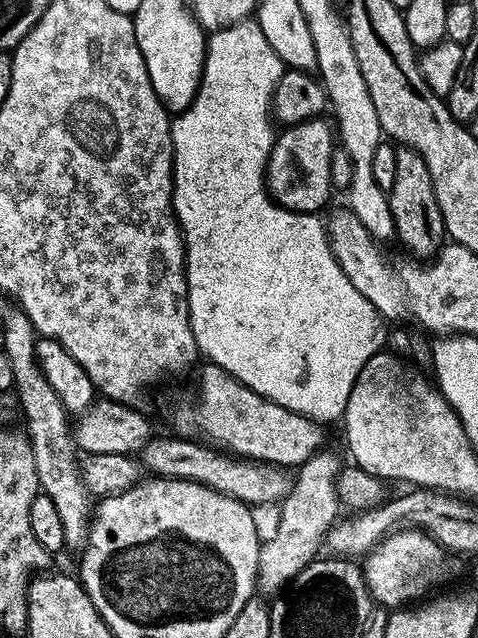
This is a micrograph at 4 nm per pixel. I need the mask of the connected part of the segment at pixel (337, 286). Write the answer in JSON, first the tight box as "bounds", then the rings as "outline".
{"bounds":[170,21,386,425],"outline":[[[243,21],[234,23],[230,27],[224,28],[222,31],[215,31],[209,36],[206,44],[206,64],[202,70],[202,80],[198,86],[198,92],[195,93],[194,99],[186,106],[186,110],[179,111],[173,116],[170,132],[172,133],[172,145],[174,146],[174,218],[178,221],[178,228],[182,230],[182,242],[186,244],[186,288],[188,289],[188,309],[190,310],[190,324],[192,325],[192,333],[196,337],[196,345],[199,352],[209,362],[216,364],[220,369],[224,369],[232,377],[236,377],[236,381],[240,381],[244,385],[248,385],[248,389],[252,389],[256,393],[260,393],[260,397],[264,397],[268,401],[276,401],[276,405],[284,405],[284,409],[292,409],[301,415],[308,415],[310,418],[323,425],[329,425],[333,419],[341,420],[346,414],[346,406],[348,405],[348,397],[352,393],[352,385],[356,385],[356,377],[360,377],[360,369],[364,369],[364,365],[372,358],[377,351],[383,350],[386,339],[386,327],[383,316],[378,314],[378,310],[371,305],[370,302],[360,294],[352,285],[352,281],[348,281],[348,277],[344,277],[344,269],[340,269],[340,265],[336,261],[336,257],[330,248],[330,238],[326,236],[325,222],[317,214],[307,213],[305,211],[290,211],[287,207],[281,207],[278,203],[270,198],[269,191],[266,190],[266,162],[270,156],[270,150],[276,138],[276,127],[272,122],[272,92],[274,86],[280,81],[284,64],[282,58],[278,56],[272,49],[272,45],[268,45],[268,37],[264,37],[264,33],[258,28],[257,22]]]}

